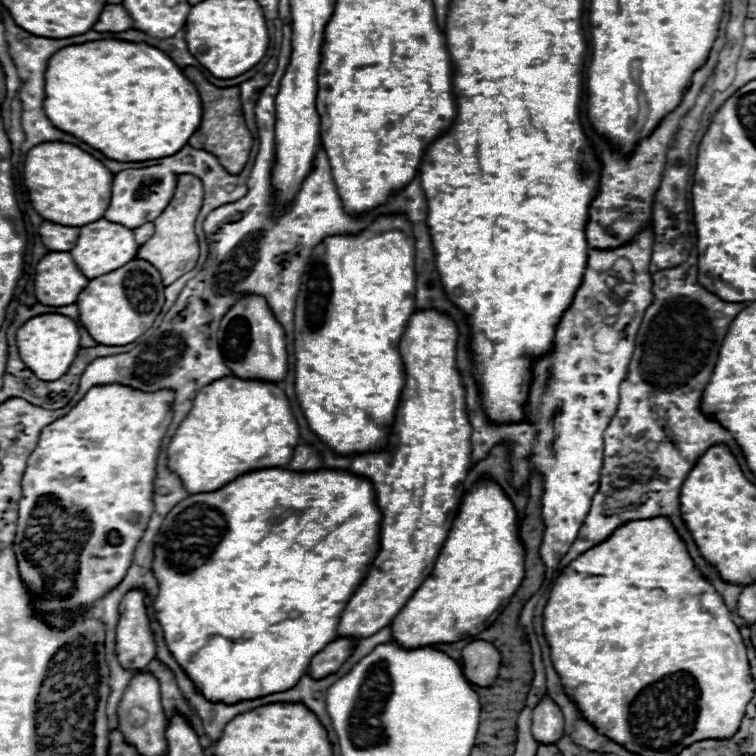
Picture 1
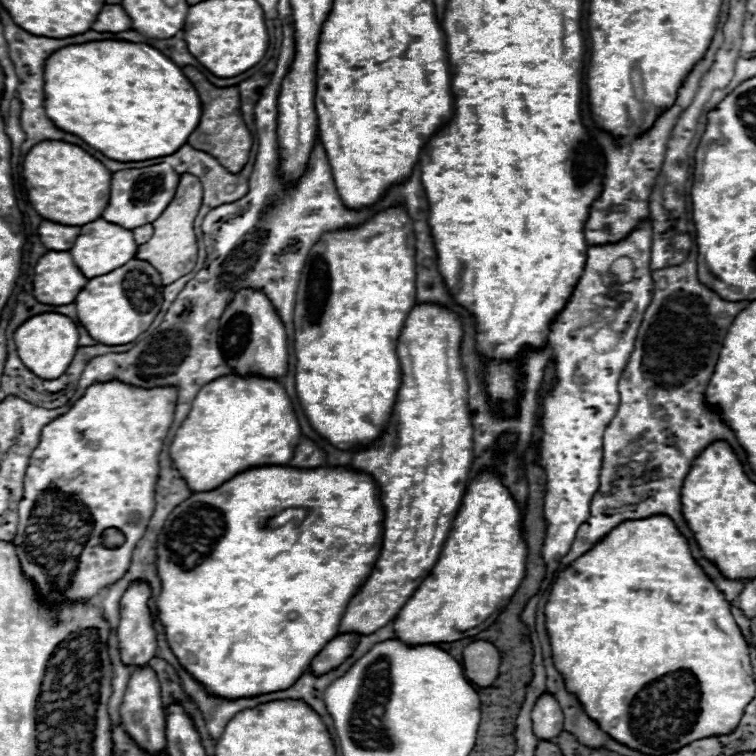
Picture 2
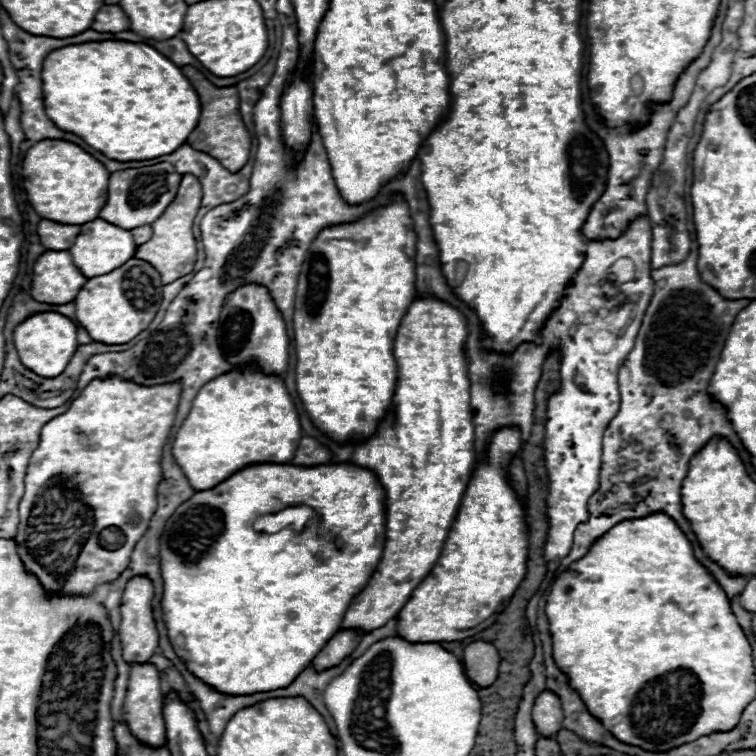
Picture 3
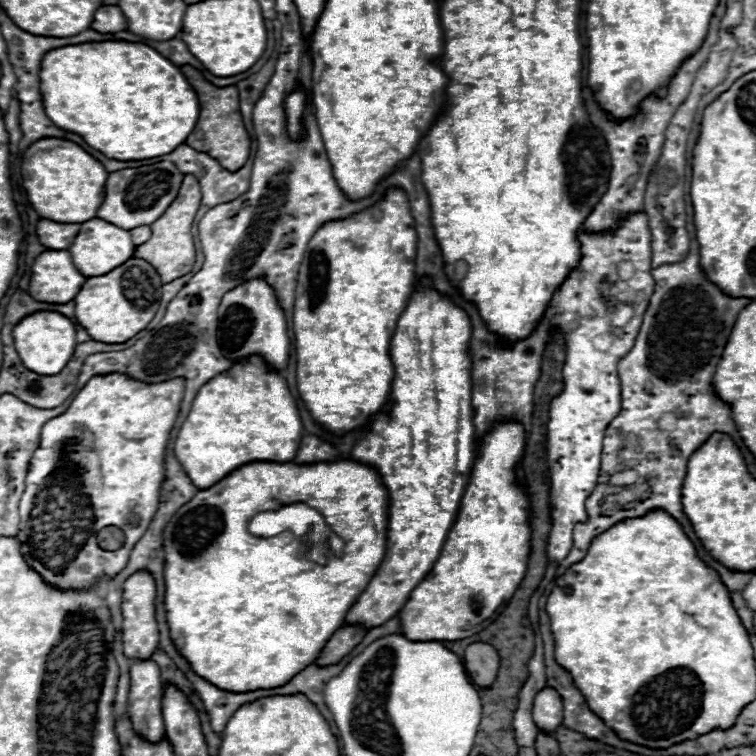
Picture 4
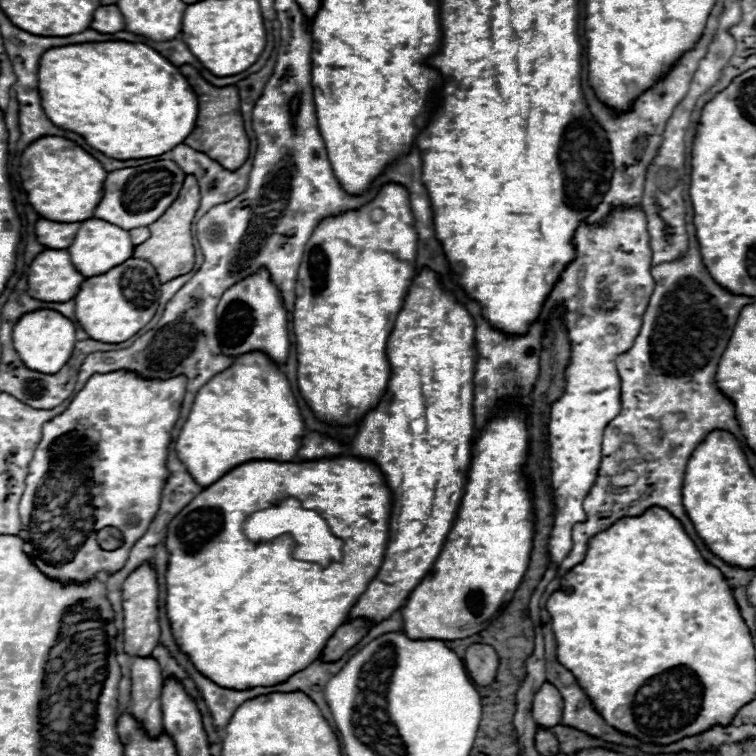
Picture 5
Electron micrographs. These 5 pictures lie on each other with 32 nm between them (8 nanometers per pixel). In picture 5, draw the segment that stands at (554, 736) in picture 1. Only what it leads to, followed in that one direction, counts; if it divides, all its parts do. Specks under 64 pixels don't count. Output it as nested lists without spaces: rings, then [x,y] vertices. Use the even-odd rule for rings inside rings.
[[[544,684],[532,700],[534,722],[542,728],[554,728],[562,722],[562,696],[552,684]]]

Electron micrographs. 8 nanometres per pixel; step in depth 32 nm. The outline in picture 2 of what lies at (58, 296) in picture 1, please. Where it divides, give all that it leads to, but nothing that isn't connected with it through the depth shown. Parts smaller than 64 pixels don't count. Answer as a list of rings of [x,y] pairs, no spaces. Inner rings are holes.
[[[46,252],[34,268],[34,298],[42,304],[72,304],[88,278],[78,270],[70,252]]]

